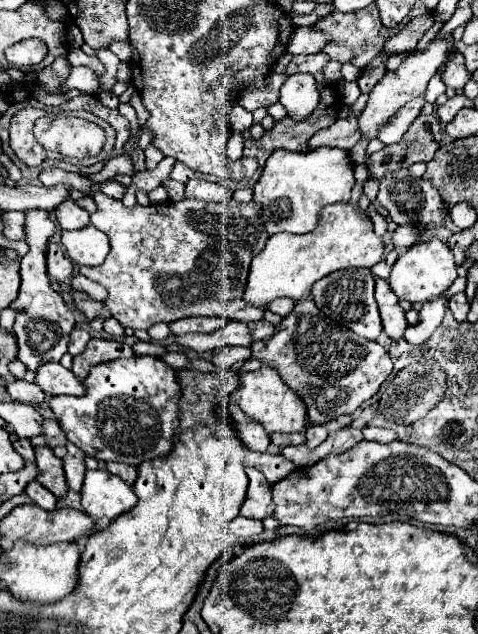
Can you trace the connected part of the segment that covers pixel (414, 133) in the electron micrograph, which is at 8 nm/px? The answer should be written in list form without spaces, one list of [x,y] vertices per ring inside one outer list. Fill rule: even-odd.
[[[435,114],[417,116],[401,142],[385,146],[371,156],[371,172],[381,180],[387,172],[401,166],[409,168],[415,162],[429,162],[441,146],[441,124]]]

